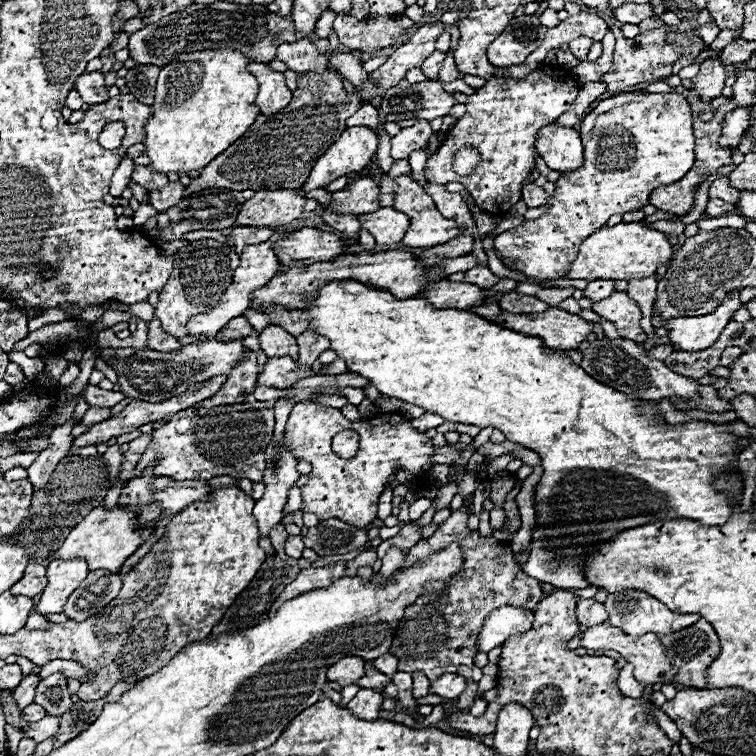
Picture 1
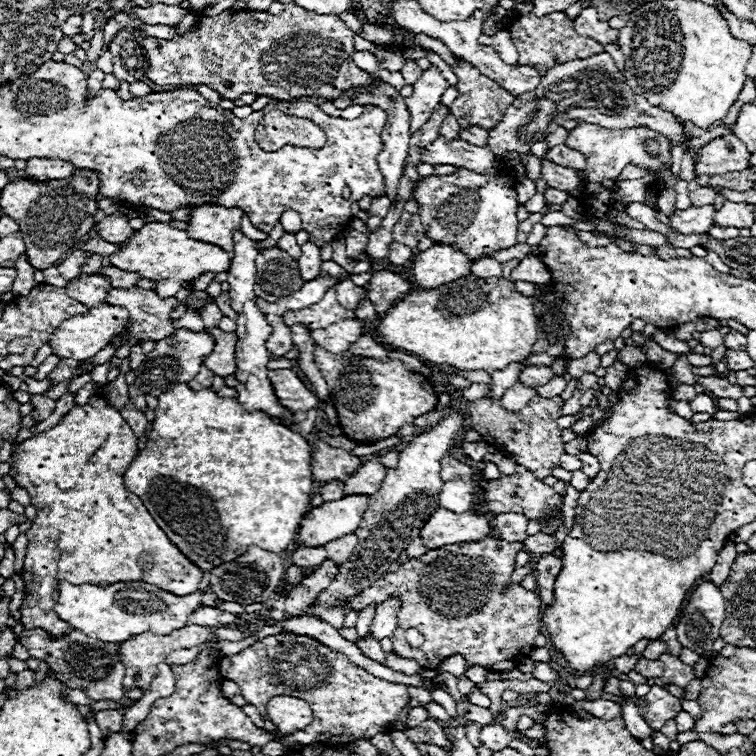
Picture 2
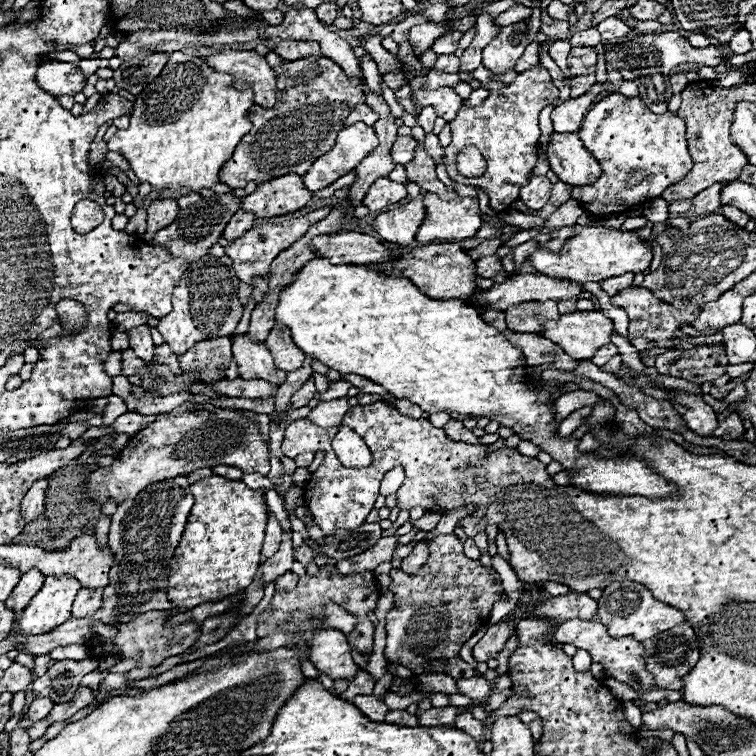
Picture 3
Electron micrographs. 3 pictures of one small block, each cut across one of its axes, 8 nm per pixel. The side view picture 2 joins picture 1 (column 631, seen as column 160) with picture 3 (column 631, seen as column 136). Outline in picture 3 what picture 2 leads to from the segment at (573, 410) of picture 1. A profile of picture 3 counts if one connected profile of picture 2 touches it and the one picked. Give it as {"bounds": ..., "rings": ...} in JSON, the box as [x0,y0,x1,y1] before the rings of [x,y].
{"bounds":[276,258,678,498],"rings":[[[314,258],[280,294],[276,322],[286,324],[292,330],[296,346],[324,362],[328,368],[334,368],[340,374],[364,376],[384,386],[384,390],[392,396],[410,400],[428,414],[448,412],[452,418],[460,420],[494,416],[500,426],[512,428],[514,434],[522,440],[538,444],[556,462],[560,462],[564,470],[570,470],[570,486],[574,488],[582,488],[584,492],[594,492],[600,496],[614,494],[646,498],[664,498],[678,492],[670,480],[656,474],[654,468],[648,466],[642,458],[598,458],[596,452],[580,452],[578,438],[560,436],[560,424],[554,420],[554,406],[550,406],[550,400],[558,400],[570,390],[564,390],[564,382],[556,380],[540,380],[540,384],[534,384],[526,374],[528,364],[520,360],[524,352],[516,348],[502,332],[484,322],[476,308],[464,304],[462,300],[432,300],[406,278],[392,278],[382,272],[372,272],[366,266],[330,264],[326,258]]]}

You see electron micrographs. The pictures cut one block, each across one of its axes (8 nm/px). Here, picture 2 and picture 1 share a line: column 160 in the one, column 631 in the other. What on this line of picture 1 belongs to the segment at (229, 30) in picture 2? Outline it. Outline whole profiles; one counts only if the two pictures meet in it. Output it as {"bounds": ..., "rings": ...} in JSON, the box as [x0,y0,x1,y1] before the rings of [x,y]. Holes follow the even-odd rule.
{"bounds":[600,8,712,94],"rings":[[[706,8],[698,10],[692,18],[684,18],[680,26],[664,26],[664,28],[656,28],[650,30],[646,34],[638,34],[636,38],[624,38],[618,26],[612,26],[612,32],[616,36],[616,48],[614,48],[614,56],[612,56],[612,66],[606,74],[600,76],[602,82],[608,84],[608,90],[612,94],[624,92],[624,88],[634,86],[634,84],[642,84],[642,82],[654,82],[654,80],[664,80],[672,74],[672,66],[682,58],[682,56],[698,56],[704,48],[702,38],[696,34],[696,26],[704,26],[712,22],[712,16]],[[666,32],[686,32],[692,42],[688,46],[678,46],[678,44],[668,44],[666,42]]]}

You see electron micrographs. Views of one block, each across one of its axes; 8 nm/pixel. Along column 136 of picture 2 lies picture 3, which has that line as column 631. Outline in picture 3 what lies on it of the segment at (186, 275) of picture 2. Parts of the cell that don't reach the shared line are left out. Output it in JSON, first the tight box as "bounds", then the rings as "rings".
{"bounds":[528,226,654,282],"rings":[[[590,226],[590,228],[584,228],[580,234],[576,234],[574,238],[570,238],[560,254],[536,250],[528,260],[540,274],[564,278],[570,282],[602,282],[610,276],[622,276],[626,272],[632,272],[632,274],[644,272],[650,266],[652,256],[654,252],[648,246],[648,242],[638,238],[632,230]]]}

